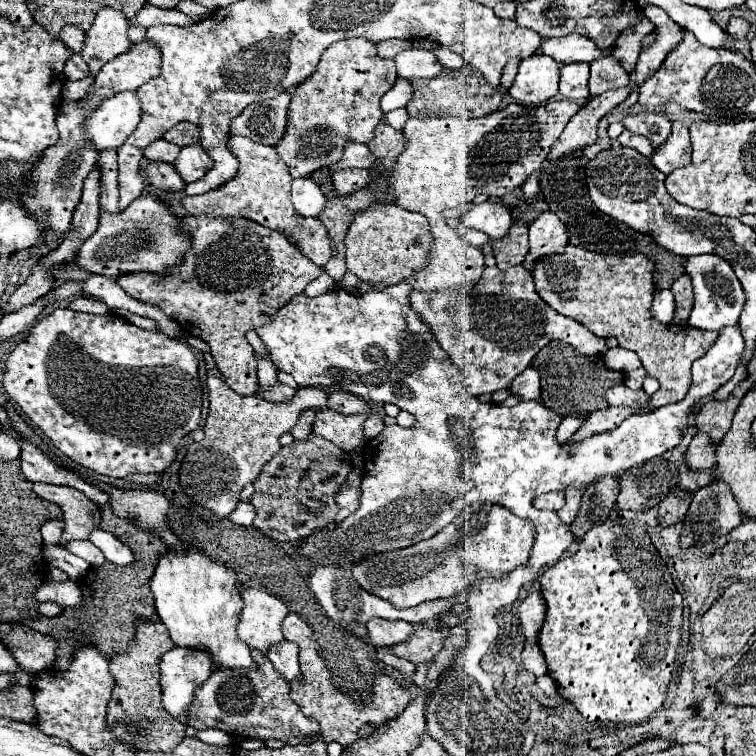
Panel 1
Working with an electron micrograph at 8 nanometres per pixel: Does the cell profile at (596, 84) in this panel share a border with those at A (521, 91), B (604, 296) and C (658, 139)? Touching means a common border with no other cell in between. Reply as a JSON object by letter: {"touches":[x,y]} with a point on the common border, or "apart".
{"A":"apart","B":"apart","C":"apart"}

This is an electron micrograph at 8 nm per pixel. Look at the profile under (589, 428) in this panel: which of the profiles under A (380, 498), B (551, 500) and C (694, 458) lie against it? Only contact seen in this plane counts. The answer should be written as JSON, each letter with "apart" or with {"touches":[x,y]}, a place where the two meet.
{"A":{"touches":[603,431]},"B":"apart","C":"apart"}

